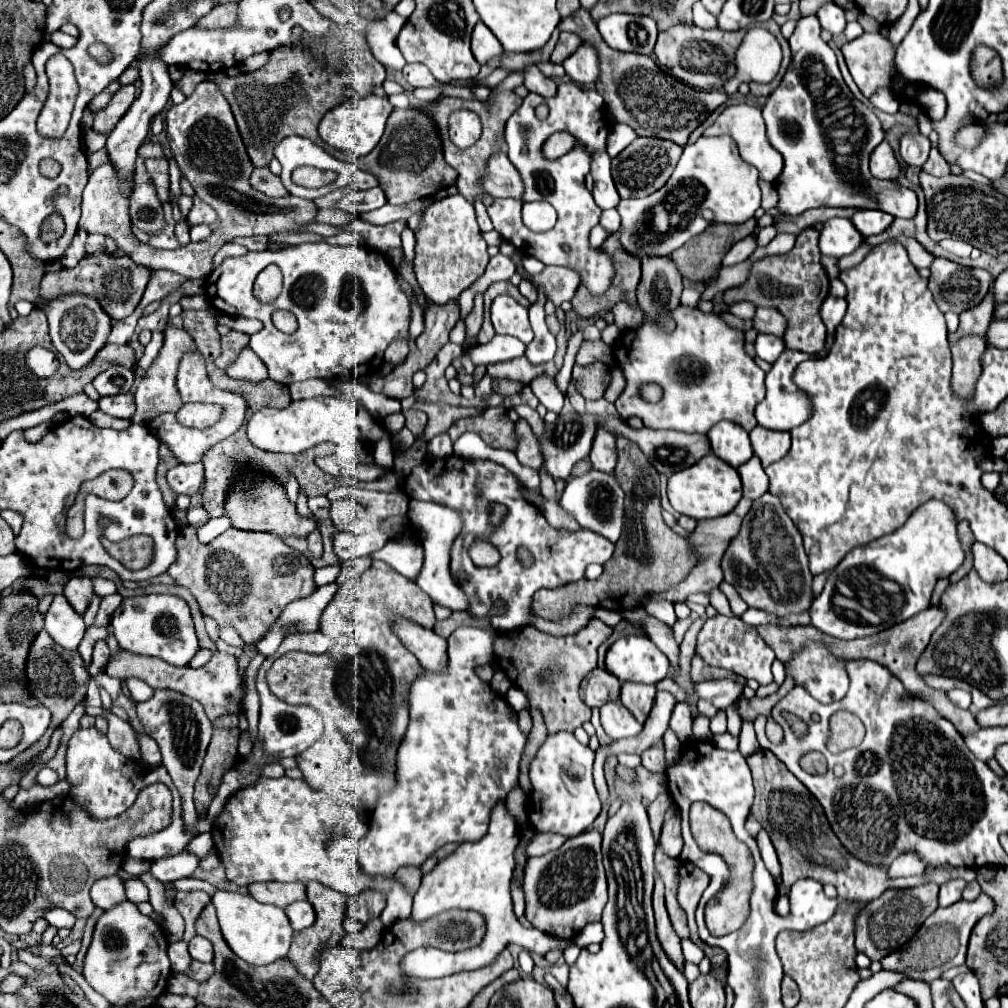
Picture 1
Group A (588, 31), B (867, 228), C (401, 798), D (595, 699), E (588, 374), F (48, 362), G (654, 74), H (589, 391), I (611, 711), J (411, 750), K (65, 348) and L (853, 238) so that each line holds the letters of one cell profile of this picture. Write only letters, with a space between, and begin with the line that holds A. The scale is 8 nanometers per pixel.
A G
B
C J
D
E H
F
I
K
L

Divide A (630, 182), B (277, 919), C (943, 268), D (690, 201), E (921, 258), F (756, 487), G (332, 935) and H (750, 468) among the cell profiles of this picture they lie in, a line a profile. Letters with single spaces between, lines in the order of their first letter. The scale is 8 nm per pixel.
A
B
C
D
E
F H
G

